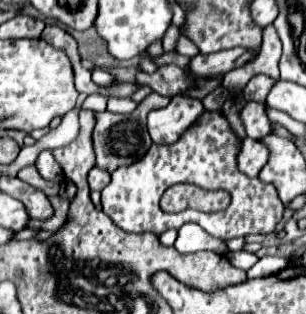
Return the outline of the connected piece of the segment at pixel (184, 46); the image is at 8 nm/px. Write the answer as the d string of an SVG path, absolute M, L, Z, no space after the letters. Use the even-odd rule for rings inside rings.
M181 36L179 38L179 44L177 44L177 52L183 54L183 56L187 56L187 58L195 58L199 54L199 48L189 38Z

